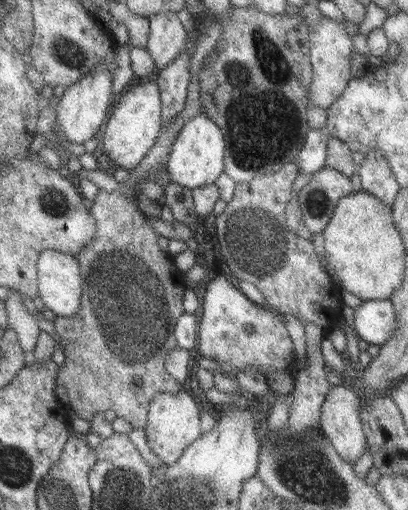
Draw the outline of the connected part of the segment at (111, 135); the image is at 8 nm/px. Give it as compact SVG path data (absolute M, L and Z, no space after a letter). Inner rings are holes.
M154 82L129 85L123 90L115 108L111 110L110 118L103 126L101 136L102 153L111 160L115 168L129 171L155 143L155 137L161 130L160 108L159 90Z

